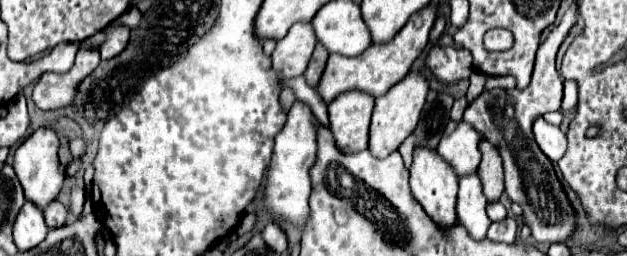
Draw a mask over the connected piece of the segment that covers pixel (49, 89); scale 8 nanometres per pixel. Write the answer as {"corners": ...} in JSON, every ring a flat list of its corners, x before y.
{"corners":[[79,50,67,74,43,74,34,85,32,99,41,110,61,110,73,104,79,84,97,68,99,52]]}

